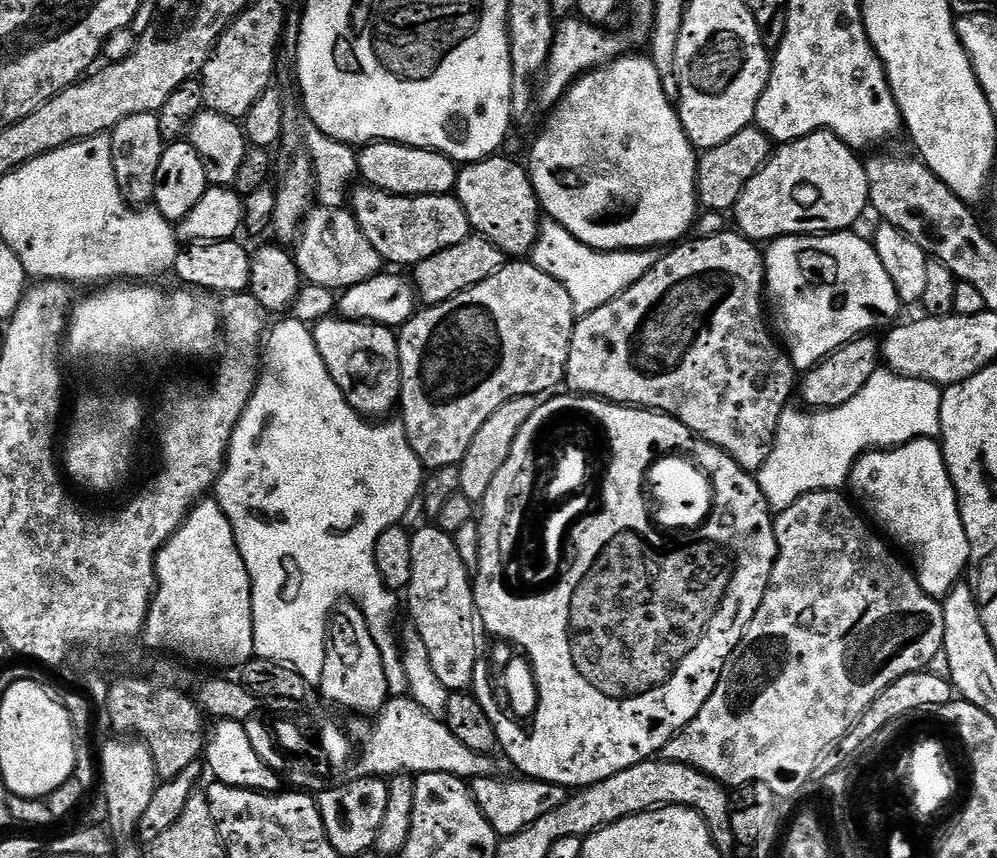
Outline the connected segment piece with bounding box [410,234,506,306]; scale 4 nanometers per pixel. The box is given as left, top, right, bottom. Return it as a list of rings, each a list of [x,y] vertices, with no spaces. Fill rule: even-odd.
[[[469,234],[465,240],[458,242],[458,246],[450,246],[434,254],[434,258],[426,258],[415,264],[411,269],[410,280],[415,287],[415,295],[419,303],[431,306],[446,302],[478,286],[478,282],[486,282],[486,278],[498,274],[498,270],[502,270],[505,263],[505,254],[502,250],[498,250],[498,246],[494,246],[485,236]]]

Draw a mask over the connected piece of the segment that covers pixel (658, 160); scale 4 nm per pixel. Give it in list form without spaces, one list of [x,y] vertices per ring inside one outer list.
[[[629,54],[613,60],[611,64],[605,64],[602,68],[593,68],[584,73],[561,98],[559,105],[551,109],[552,117],[544,128],[544,133],[536,140],[532,148],[532,164],[530,163],[530,175],[532,185],[536,191],[536,197],[540,199],[541,209],[551,219],[556,220],[578,242],[595,248],[598,252],[623,252],[625,250],[656,250],[659,244],[672,246],[683,241],[693,231],[698,219],[698,201],[696,199],[696,165],[698,163],[697,149],[692,147],[690,138],[680,121],[680,113],[677,105],[666,96],[662,90],[662,78],[654,66],[654,62],[647,55],[636,56]]]

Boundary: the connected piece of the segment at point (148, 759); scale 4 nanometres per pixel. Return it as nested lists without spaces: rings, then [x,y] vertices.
[[[116,738],[108,740],[104,749],[98,752],[98,776],[104,779],[104,804],[108,807],[106,828],[117,841],[127,836],[137,835],[142,814],[146,814],[146,805],[154,798],[158,783],[154,758],[150,750],[136,738]]]

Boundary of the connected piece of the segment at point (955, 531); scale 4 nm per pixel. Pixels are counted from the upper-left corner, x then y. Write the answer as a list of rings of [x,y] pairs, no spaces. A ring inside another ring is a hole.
[[[935,439],[912,440],[894,448],[865,452],[852,467],[851,488],[851,495],[857,501],[865,500],[863,511],[867,519],[885,537],[892,536],[891,543],[901,553],[908,552],[907,559],[915,571],[917,582],[922,586],[922,590],[926,590],[926,594],[943,598],[950,594],[953,586],[961,583],[963,576],[960,575],[966,570],[969,571],[972,551],[966,538],[966,530],[962,526],[960,504],[956,500],[956,491],[944,461],[944,450]]]

